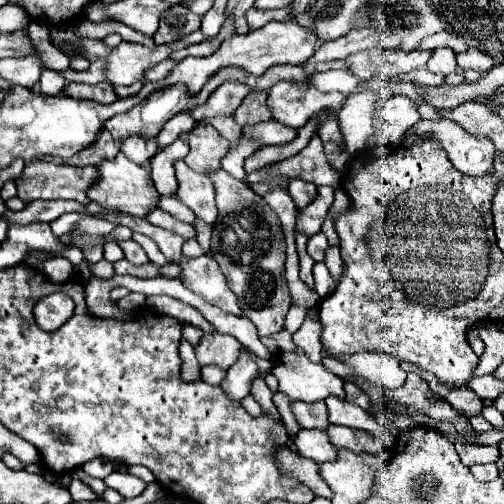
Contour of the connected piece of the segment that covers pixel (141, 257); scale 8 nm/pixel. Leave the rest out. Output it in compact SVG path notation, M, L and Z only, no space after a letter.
M132 239L119 241L119 245L121 245L121 249L123 249L124 257L129 259L131 263L135 263L135 265L145 265L145 263L149 261L147 255L145 255L145 251Z

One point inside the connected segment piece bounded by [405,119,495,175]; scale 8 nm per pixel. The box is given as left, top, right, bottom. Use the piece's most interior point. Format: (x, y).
(473, 156)

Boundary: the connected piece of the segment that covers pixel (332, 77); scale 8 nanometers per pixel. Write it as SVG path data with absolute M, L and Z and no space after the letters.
M339 69L339 71L327 71L327 73L311 73L311 87L327 93L327 91L341 91L343 95L353 93L361 81L357 77L353 77L347 69Z

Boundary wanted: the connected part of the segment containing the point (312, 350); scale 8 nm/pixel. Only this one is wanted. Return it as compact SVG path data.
M306 318L306 324L301 326L301 329L293 335L293 341L299 349L305 351L305 355L313 361L313 363L321 363L320 343L321 327L317 321Z

